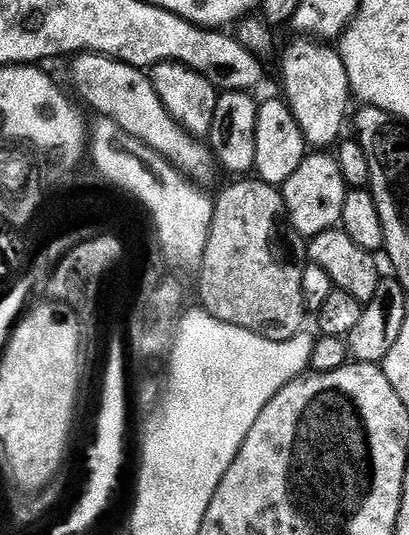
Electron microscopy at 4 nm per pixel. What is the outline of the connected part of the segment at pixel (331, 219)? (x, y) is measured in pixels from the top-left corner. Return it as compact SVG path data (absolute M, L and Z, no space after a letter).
M316 152L305 155L302 166L290 174L288 181L283 184L284 211L288 218L291 231L297 232L303 238L317 236L322 230L339 225L342 218L342 206L346 194L350 191L342 178L342 170L338 170L335 155Z

